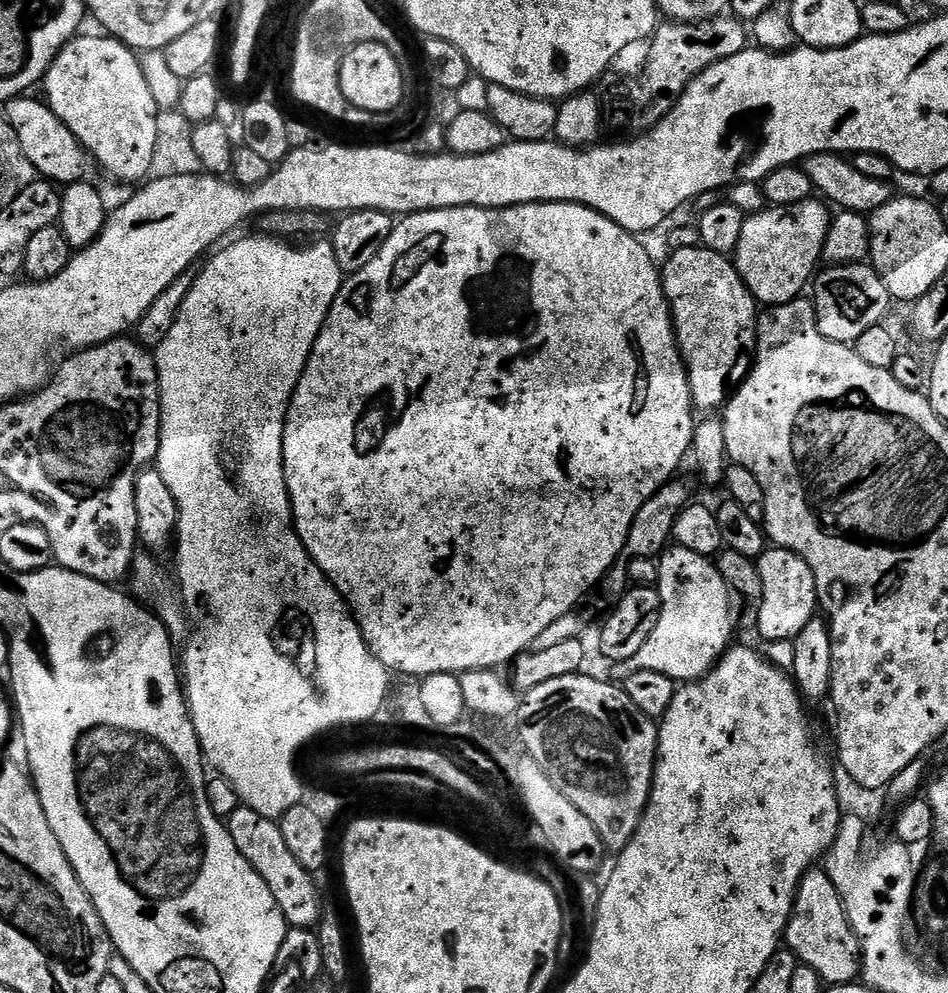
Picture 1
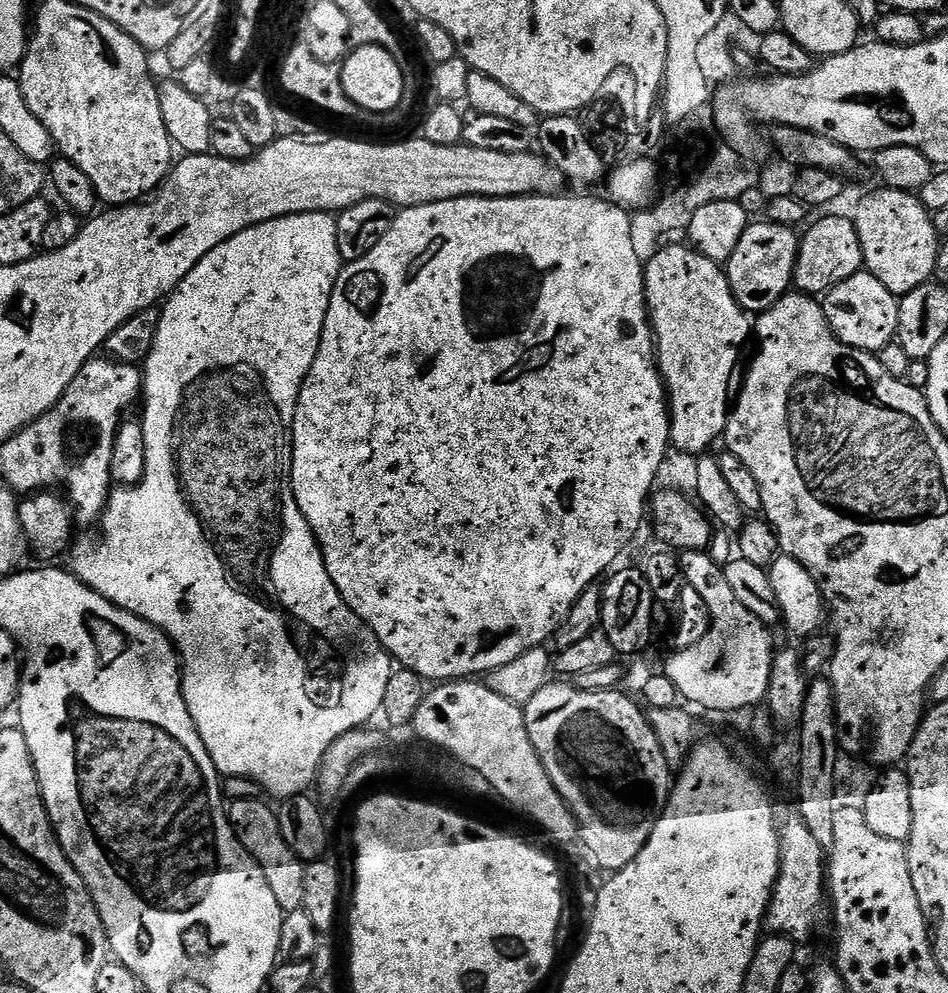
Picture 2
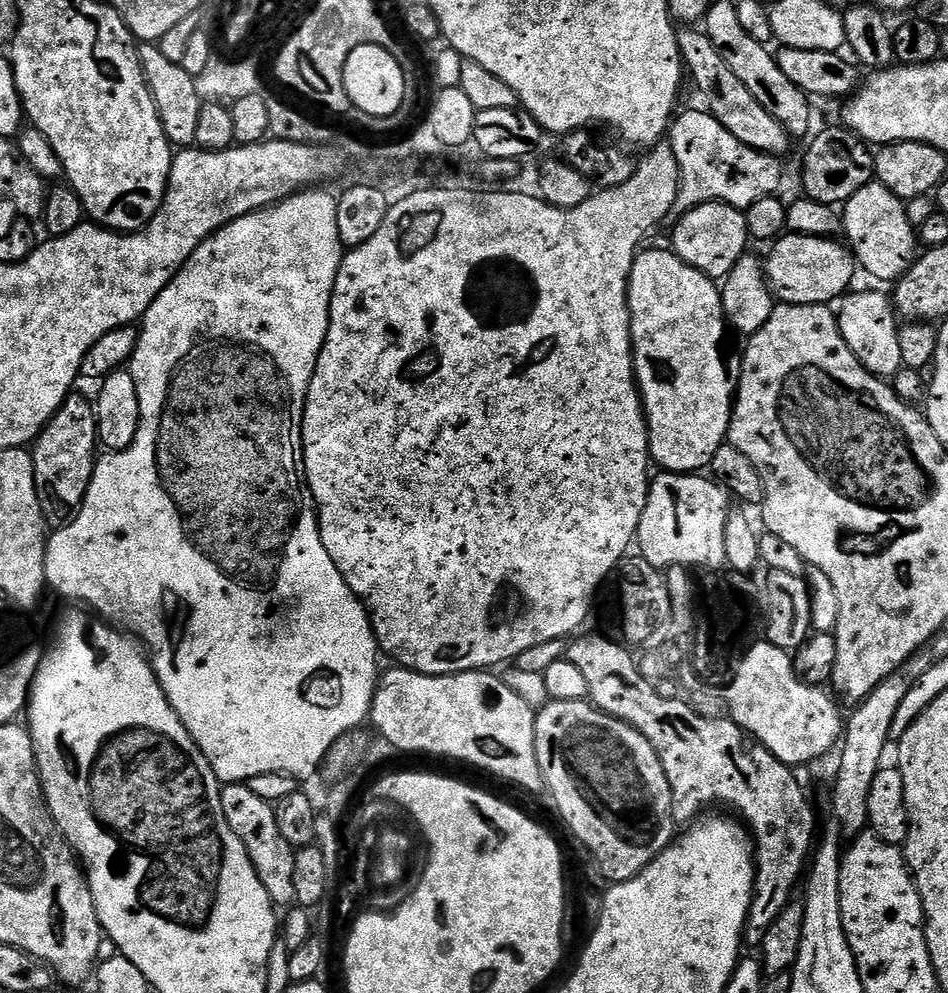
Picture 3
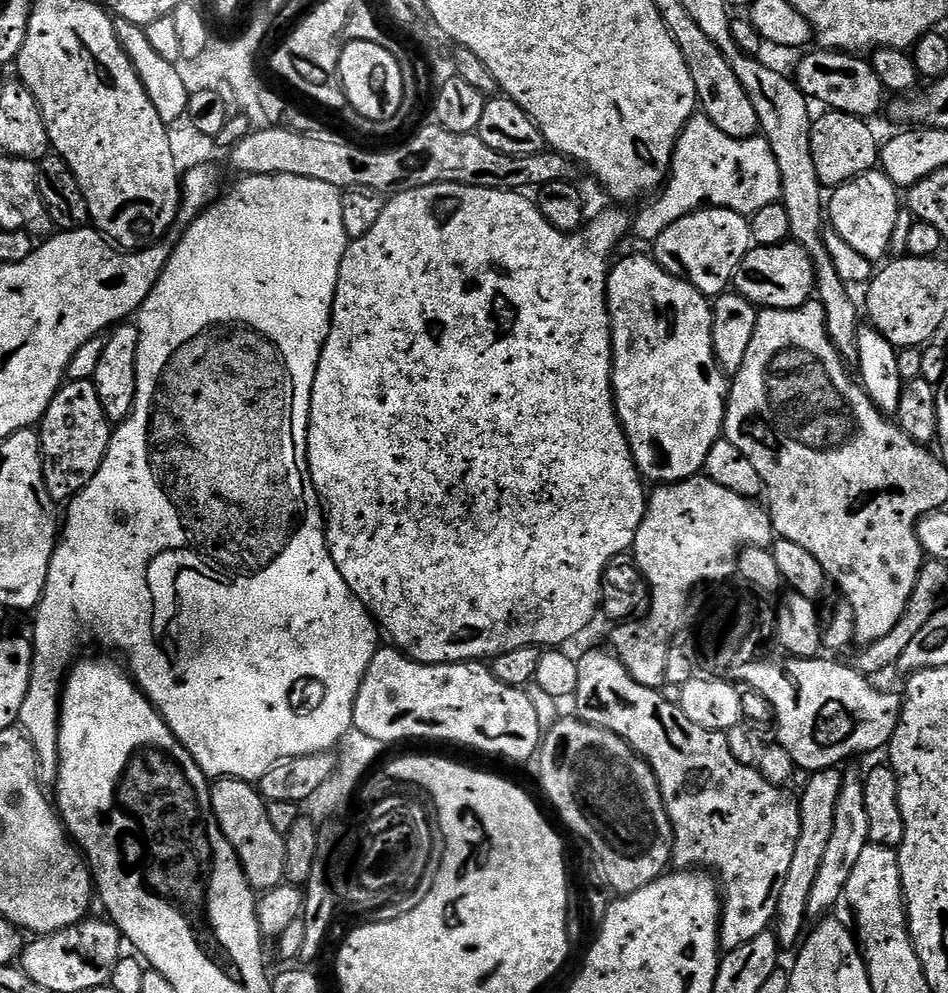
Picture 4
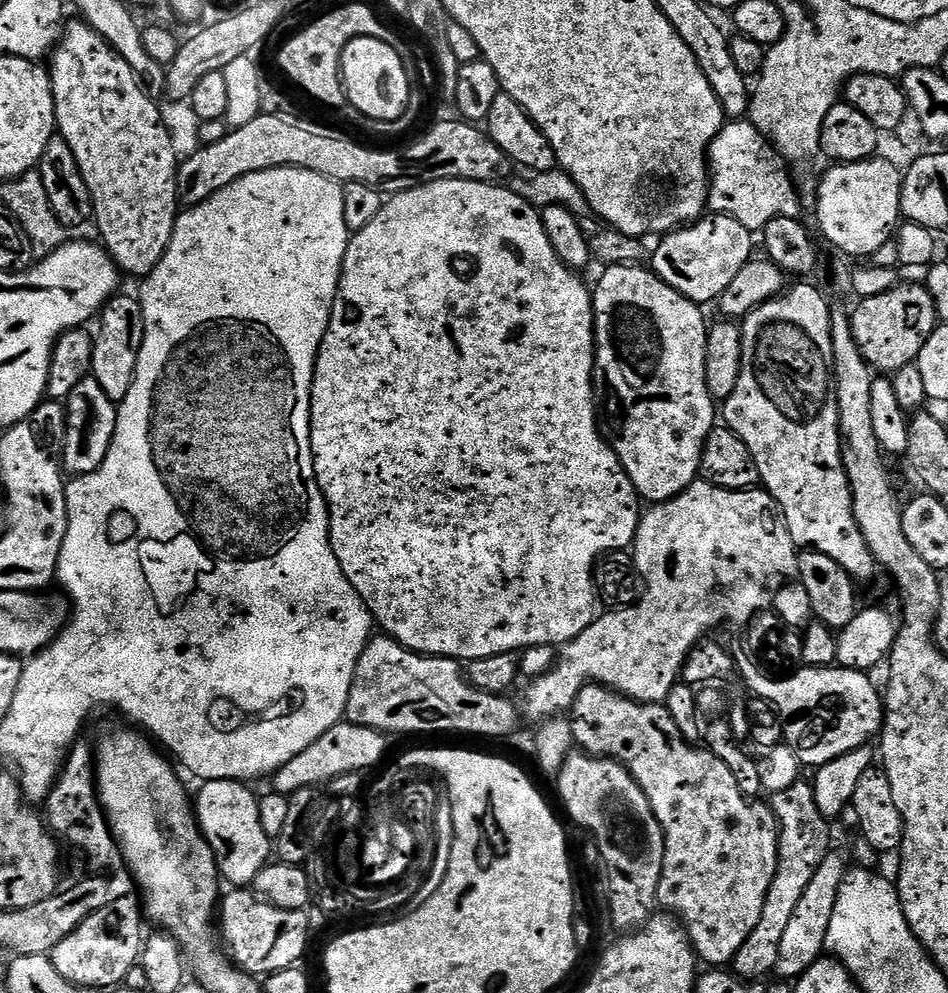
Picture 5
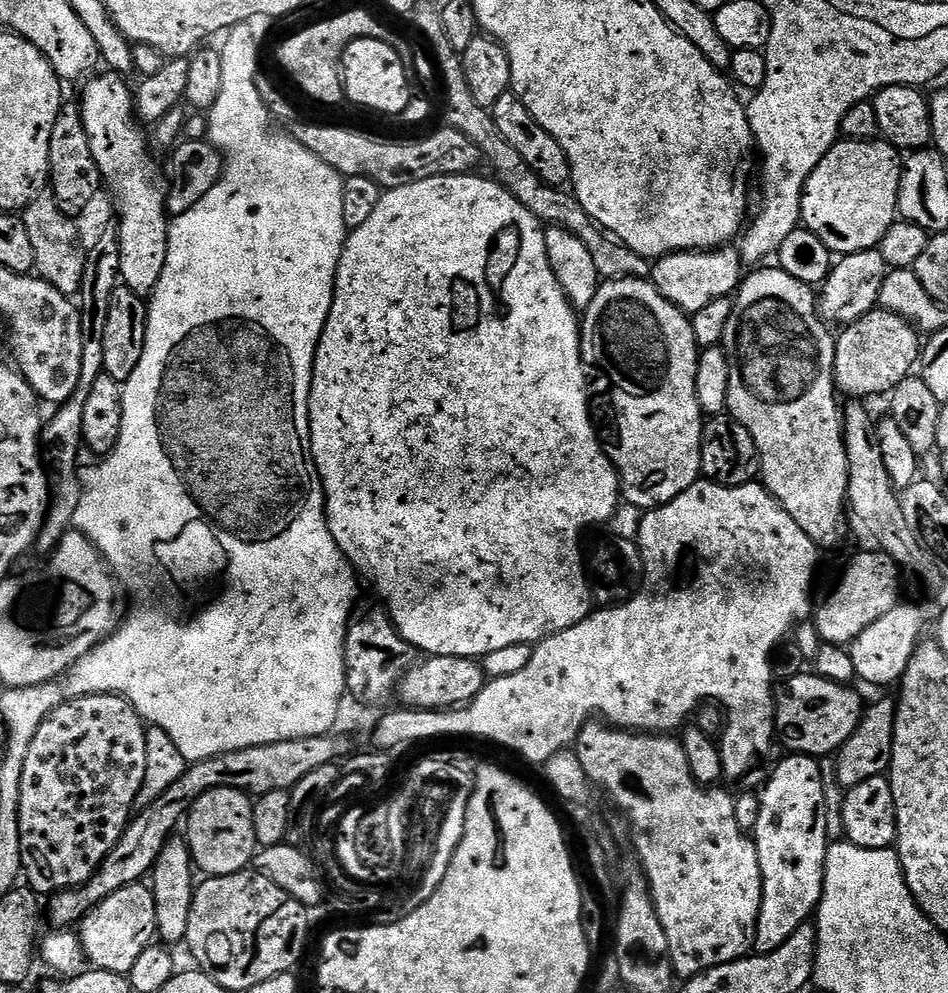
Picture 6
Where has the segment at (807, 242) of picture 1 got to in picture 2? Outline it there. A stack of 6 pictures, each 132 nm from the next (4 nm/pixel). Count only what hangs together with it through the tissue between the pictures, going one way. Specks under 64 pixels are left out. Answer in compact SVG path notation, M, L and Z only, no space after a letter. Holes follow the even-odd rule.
M749 223L734 254L726 262L730 290L734 298L749 314L759 314L787 296L794 284L796 274L796 255L800 249L798 232L787 224Z

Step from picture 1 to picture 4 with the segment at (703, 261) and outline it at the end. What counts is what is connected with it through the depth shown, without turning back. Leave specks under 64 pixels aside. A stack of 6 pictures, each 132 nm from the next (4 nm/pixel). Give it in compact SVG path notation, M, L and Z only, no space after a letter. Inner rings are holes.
M626 256L617 259L611 265L608 274L608 313L612 323L612 398L616 401L616 417L624 428L636 469L645 481L656 480L660 484L676 484L679 480L691 480L703 469L706 454L710 454L710 446L721 439L724 431L724 411L728 408L730 391L729 377L720 368L714 354L712 341L712 304L709 297L703 296L694 285L687 280L672 276L657 264L652 256Z

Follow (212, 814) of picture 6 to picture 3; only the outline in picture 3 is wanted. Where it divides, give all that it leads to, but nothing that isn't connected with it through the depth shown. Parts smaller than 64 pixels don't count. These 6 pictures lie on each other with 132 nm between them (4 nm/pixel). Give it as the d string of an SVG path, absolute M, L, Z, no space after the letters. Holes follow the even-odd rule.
M244 782L223 785L220 797L222 798L222 814L226 814L226 822L230 822L230 830L234 830L234 834L238 834L242 846L246 846L246 854L250 854L250 862L254 862L254 870L258 874L258 878L262 878L262 886L266 886L266 894L270 894L272 903L277 906L295 905L294 858L297 849L292 848L290 842L286 842L286 838L282 838L282 830L278 830L275 807L270 802L258 798L258 794L254 794L254 790L250 790L247 783Z

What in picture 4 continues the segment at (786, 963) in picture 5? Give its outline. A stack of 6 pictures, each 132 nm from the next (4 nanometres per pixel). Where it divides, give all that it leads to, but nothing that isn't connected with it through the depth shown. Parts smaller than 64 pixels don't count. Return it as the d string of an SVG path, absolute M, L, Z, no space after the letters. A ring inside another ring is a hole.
M858 771L844 772L842 794L838 794L838 807L834 810L834 834L830 834L830 843L826 854L822 857L822 870L818 870L818 878L814 882L814 890L810 890L808 915L812 918L824 918L836 903L841 903L846 882L850 882L850 874L858 862L862 850L870 843L870 817L866 815L866 794L864 793L864 778Z

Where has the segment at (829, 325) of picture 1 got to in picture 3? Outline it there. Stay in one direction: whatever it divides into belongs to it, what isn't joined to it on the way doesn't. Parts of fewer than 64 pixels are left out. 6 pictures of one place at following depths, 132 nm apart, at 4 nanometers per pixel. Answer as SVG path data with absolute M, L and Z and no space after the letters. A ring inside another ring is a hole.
M855 292L845 295L838 304L842 338L846 346L854 350L854 354L862 362L862 366L866 366L866 370L881 378L891 378L904 367L902 350L898 346L898 334L902 324L893 301L889 297L887 300L880 292Z

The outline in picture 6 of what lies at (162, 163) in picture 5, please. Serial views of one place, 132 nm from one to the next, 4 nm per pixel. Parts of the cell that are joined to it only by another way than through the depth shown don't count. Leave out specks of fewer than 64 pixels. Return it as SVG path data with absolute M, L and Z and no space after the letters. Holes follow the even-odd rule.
M93 75L83 85L84 125L90 138L90 154L94 154L103 187L115 201L121 246L119 279L123 287L148 298L154 286L158 286L158 278L162 278L162 266L166 266L170 223L168 190L161 169L160 172L156 169L148 153L150 140L137 117L133 89L127 88L119 75L107 75Z

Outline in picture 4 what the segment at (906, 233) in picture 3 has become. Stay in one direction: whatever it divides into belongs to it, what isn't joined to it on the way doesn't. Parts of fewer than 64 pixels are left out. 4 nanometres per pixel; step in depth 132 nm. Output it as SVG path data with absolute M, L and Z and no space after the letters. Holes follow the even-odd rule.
M873 170L835 189L827 197L826 216L833 230L842 234L842 238L846 238L858 254L867 260L880 262L889 255L890 238L894 234L901 207L902 196L896 183L882 170Z

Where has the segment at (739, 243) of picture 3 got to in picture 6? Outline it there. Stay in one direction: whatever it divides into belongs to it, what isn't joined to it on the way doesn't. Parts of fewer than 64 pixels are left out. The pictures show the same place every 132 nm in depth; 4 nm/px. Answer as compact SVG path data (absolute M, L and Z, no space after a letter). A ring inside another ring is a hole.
M732 246L711 250L671 252L669 256L661 256L652 264L650 277L651 283L656 285L660 293L674 306L681 308L685 314L702 310L702 306L710 306L710 302L723 296L731 297L740 287L741 279L740 254Z

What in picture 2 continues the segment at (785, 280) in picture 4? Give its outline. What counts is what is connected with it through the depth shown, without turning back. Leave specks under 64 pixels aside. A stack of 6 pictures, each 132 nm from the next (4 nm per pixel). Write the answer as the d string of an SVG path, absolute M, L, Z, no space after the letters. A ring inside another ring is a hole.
M824 216L808 233L799 237L794 284L799 291L813 297L823 297L838 282L846 282L864 268L862 242L858 238L855 219L844 216Z

